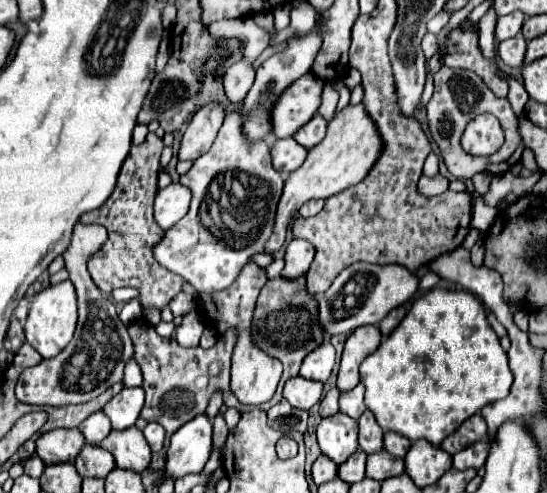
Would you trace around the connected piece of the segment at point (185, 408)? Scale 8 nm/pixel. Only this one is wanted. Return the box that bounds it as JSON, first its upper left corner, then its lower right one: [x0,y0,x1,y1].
[129,319,248,435]

